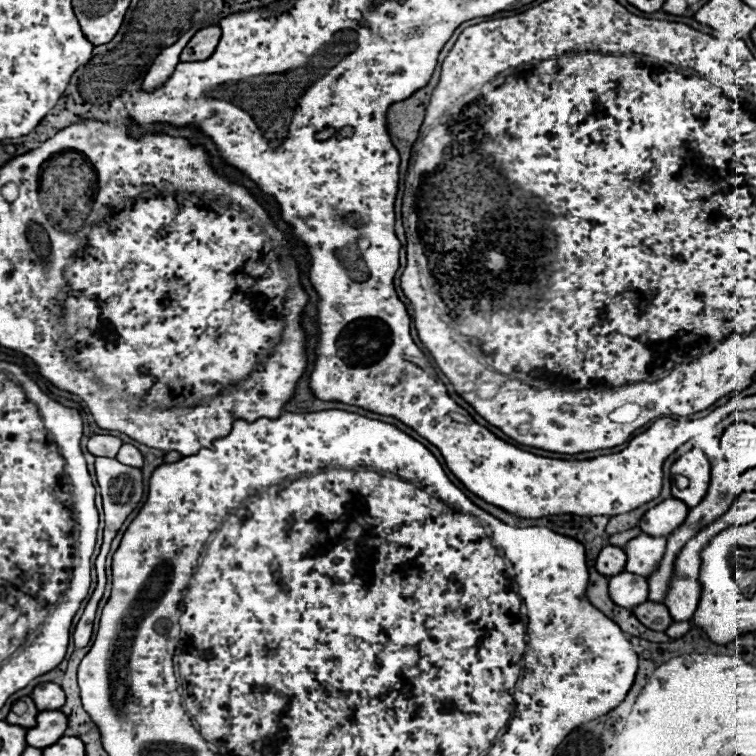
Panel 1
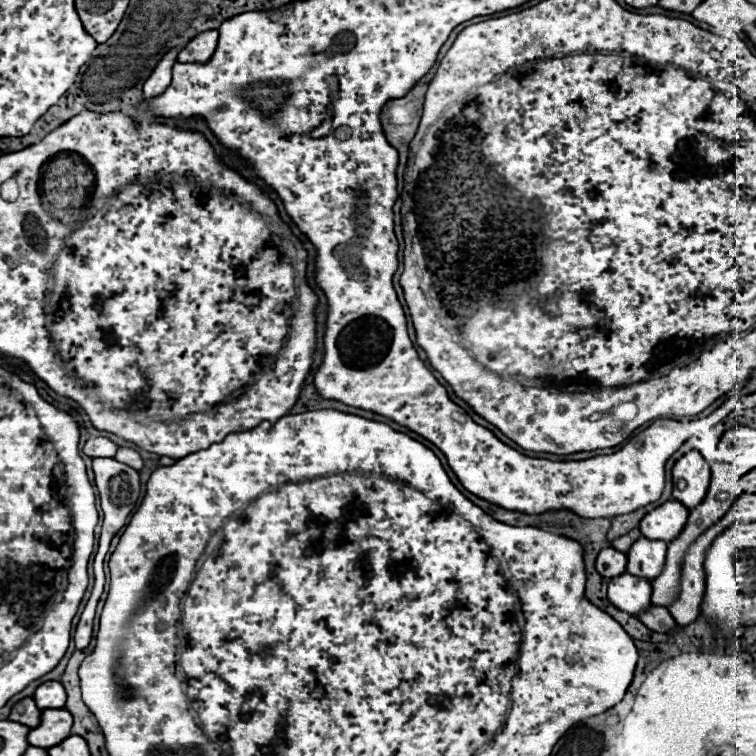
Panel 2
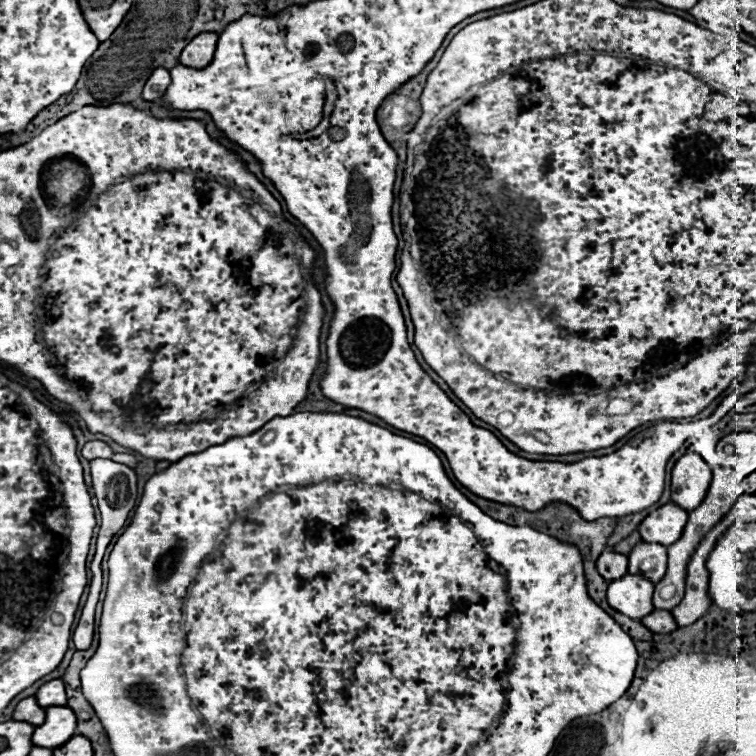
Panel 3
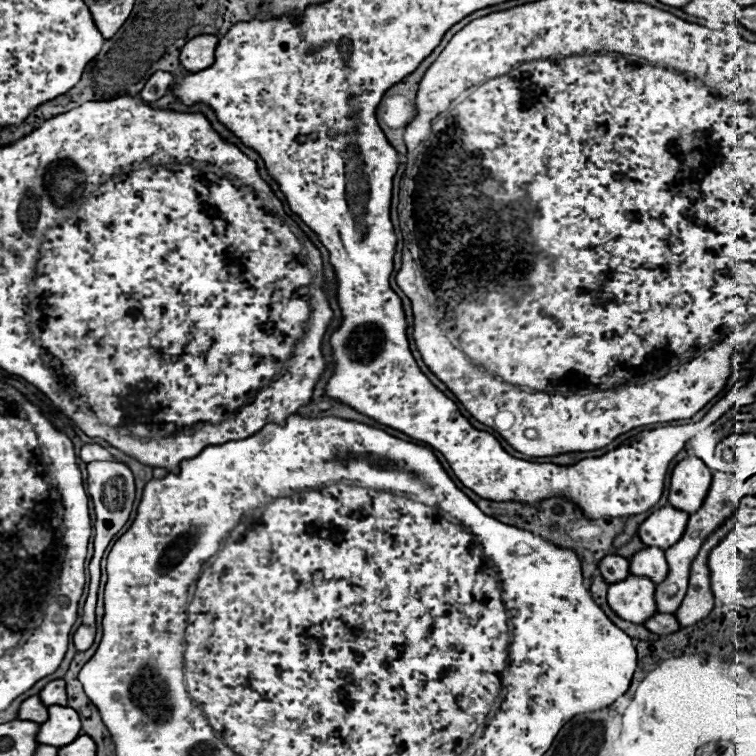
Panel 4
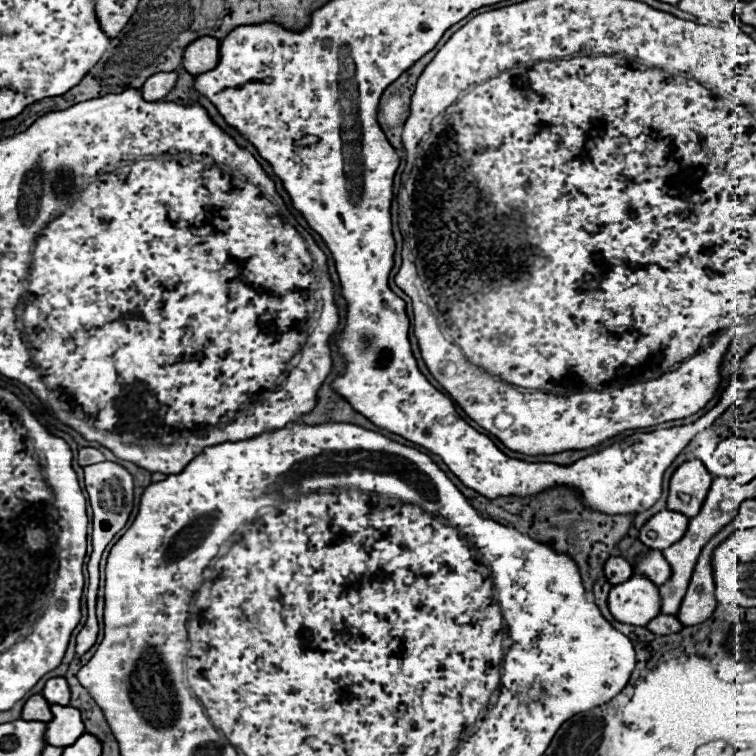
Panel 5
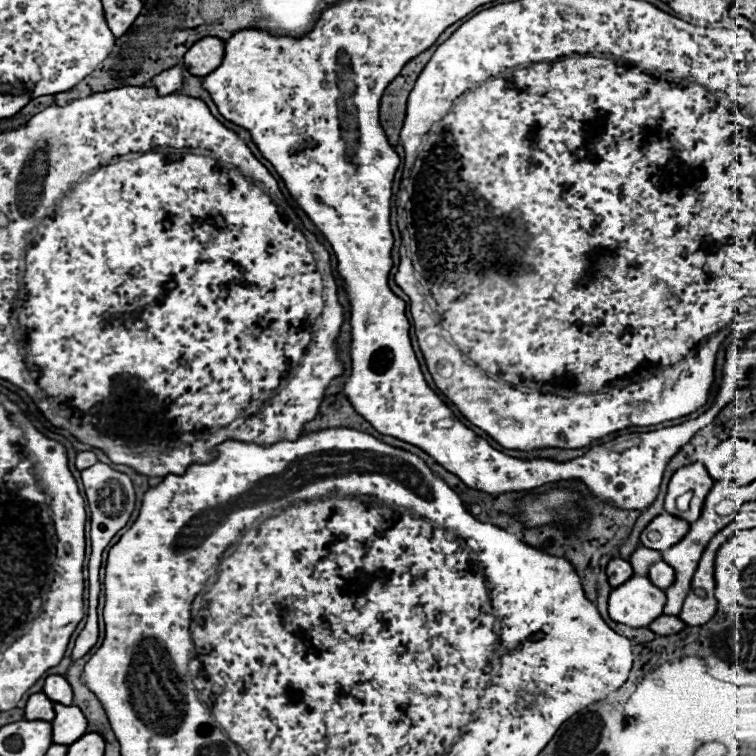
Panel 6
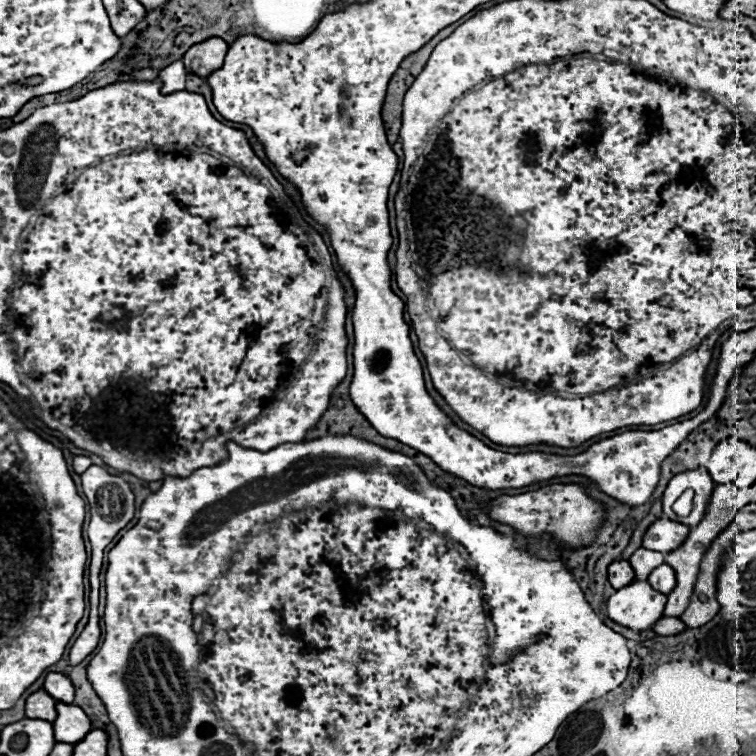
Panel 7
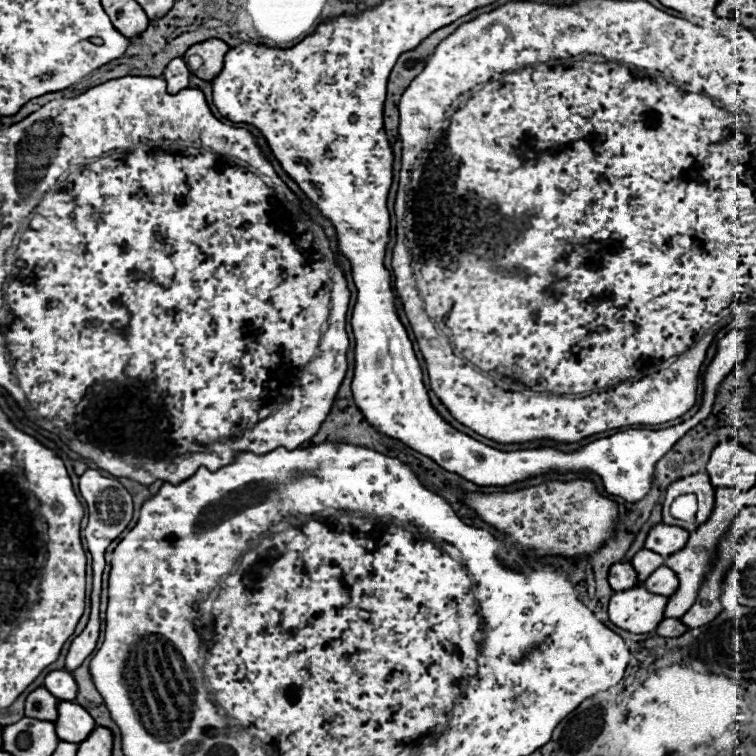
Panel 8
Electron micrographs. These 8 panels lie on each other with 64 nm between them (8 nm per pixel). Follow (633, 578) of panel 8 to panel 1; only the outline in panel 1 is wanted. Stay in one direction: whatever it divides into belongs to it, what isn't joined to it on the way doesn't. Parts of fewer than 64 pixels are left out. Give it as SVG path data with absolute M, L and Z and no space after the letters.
M606 546L598 554L596 570L600 574L604 574L604 576L616 576L616 574L624 572L624 564L626 564L624 550L622 548L616 548L616 546Z

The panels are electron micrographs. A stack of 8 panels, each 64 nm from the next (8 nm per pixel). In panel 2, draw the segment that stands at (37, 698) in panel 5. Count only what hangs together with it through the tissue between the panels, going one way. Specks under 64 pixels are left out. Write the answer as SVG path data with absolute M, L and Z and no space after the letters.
M24 698L24 700L20 700L20 702L12 708L10 720L14 720L14 722L22 722L22 724L34 728L34 726L40 724L40 716L42 716L42 710L36 708L34 698Z

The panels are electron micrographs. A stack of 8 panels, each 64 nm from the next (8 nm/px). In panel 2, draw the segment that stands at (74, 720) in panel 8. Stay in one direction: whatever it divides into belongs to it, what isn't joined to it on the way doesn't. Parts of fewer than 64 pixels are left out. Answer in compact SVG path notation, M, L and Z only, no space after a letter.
M48 708L42 712L42 722L28 734L28 742L38 748L52 748L66 740L72 730L72 714L64 708Z

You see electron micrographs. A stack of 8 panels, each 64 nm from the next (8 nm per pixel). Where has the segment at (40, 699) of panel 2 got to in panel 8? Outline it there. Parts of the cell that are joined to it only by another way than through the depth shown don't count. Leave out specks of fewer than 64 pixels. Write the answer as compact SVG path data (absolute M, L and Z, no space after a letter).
M54 670L46 676L44 680L44 688L50 690L56 698L60 700L74 700L78 686L74 682L74 676L66 670Z

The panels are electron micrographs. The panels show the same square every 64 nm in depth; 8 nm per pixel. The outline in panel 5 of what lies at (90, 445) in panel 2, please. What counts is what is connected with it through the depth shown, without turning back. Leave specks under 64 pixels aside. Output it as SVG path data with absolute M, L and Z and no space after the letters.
M80 448L78 450L78 464L82 468L88 464L94 464L94 462L104 462L104 456L100 450L96 450L96 448Z

